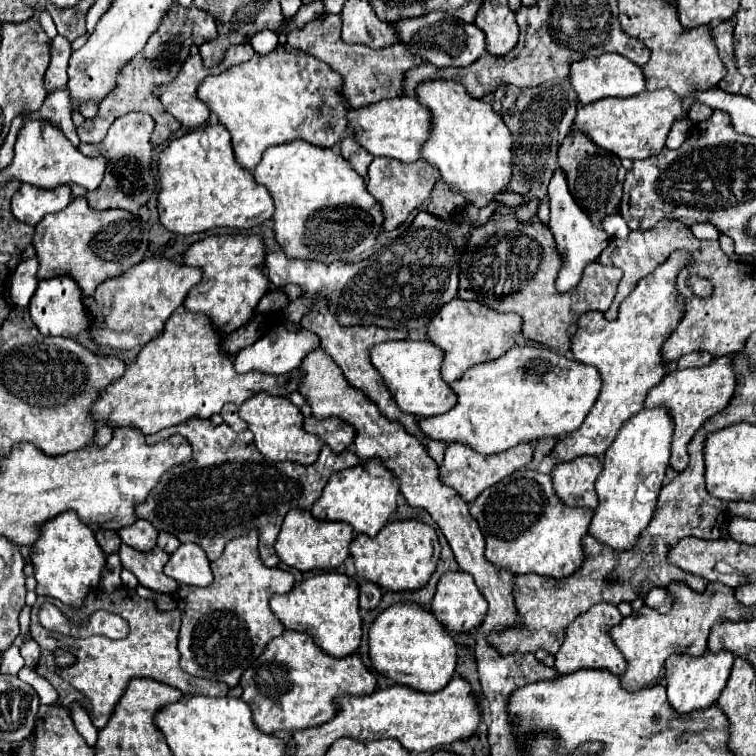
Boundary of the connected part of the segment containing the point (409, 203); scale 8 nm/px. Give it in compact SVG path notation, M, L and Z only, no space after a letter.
M375 157L373 163L369 165L369 175L367 175L367 191L379 201L381 211L383 211L383 231L393 231L397 229L415 209L419 209L431 195L433 185L441 179L439 169L429 165L427 161L419 159L411 165L397 163L387 157Z

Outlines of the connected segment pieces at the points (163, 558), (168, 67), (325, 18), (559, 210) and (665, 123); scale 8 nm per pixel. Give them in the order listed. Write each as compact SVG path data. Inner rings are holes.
M121 545L119 557L121 557L123 569L131 571L143 587L155 593L167 593L167 595L177 591L177 583L163 573L163 567L169 559L169 555L163 549L155 547L149 553L141 553L129 545Z
M173 3L173 9L169 9L169 13L165 13L165 21L161 21L161 29L157 29L157 33L153 33L153 37L149 37L145 49L141 53L137 53L137 57L133 57L133 61L127 61L123 67L121 67L121 73L117 75L117 89L113 89L113 93L109 93L109 97L105 97L105 101L101 101L99 105L99 111L93 119L85 119L81 127L77 127L77 135L81 139L81 143L99 143L109 125L125 115L125 113L131 113L131 111L137 111L137 113L149 113L155 121L155 133L151 137L153 145L161 145L169 139L169 135L173 131L177 131L181 125L177 119L173 119L161 105L161 101L151 93L151 89L155 85L161 85L161 83L167 83L171 81L181 63L189 57L189 45L193 43L205 43L209 41L209 37L217 37L217 27L215 27L215 19L197 9L195 5L191 7L181 7L179 3ZM183 25L189 25L193 29L193 37L185 43L179 43L179 31Z
M321 15L309 23L305 23L301 29L291 29L287 33L287 45L313 55L327 65L331 65L333 71L341 73L343 85L341 95L345 97L347 105L363 107L371 105L383 99L395 99L403 95L403 77L409 69L421 65L421 57L415 53L409 53L405 45L393 45L385 49L369 49L367 45L347 45L341 41L341 17L339 15Z
M557 169L557 173L553 175L547 195L549 195L549 207L551 207L551 217L549 217L549 225L547 227L553 233L555 249L557 249L559 257L561 257L561 261L563 261L561 269L559 269L559 275L557 275L557 281L555 281L555 289L557 289L557 293L567 293L569 289L573 289L581 281L585 265L595 261L599 257L599 253L607 247L609 235L603 229L595 227L591 223L591 219L573 201L571 193L567 189L565 175L563 175L561 169Z
M659 89L651 93L645 91L625 99L601 99L583 105L577 109L571 129L587 133L597 147L617 155L619 159L629 157L635 161L657 155L665 147L665 139L673 121L683 119L685 115L687 111L683 101L675 93L671 93L671 89Z

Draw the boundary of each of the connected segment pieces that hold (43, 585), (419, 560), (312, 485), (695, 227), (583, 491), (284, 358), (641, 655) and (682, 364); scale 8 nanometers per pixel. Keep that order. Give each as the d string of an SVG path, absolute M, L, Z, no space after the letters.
M65 511L39 527L39 537L31 547L31 563L37 579L37 595L55 597L67 605L81 605L89 589L99 585L105 555L91 529L77 519L77 513Z
M405 519L389 521L377 537L357 535L351 541L349 551L355 561L355 571L359 579L373 581L387 591L413 591L421 589L429 581L431 573L437 567L441 545L433 527L417 519Z
M193 419L177 427L163 429L159 433L179 433L193 445L193 457L185 465L169 469L149 491L145 503L137 505L137 519L151 521L159 531L175 535L181 543L197 543L207 553L209 561L215 561L223 553L223 547L237 535L257 529L259 533L259 557L267 567L277 567L273 543L279 535L281 521L287 515L287 507L311 509L321 497L325 483L333 471L355 467L359 457L345 449L335 455L327 445L321 449L319 459L305 467L299 463L273 463L267 461L253 445L253 433L235 433L225 423L215 427L211 421Z
M694 223L690 228L698 239L717 240L721 234L719 230L710 223Z
M589 455L555 465L551 477L557 497L569 507L595 509L597 507L595 479L599 477L601 469L603 463L597 457Z
M285 327L279 329L279 333L275 335L267 335L267 337L261 337L257 343L241 349L235 357L235 371L237 373L249 373L249 371L259 371L259 373L267 373L267 375L285 375L293 369L297 369L301 365L301 359L317 349L319 345L319 337L311 331L305 331L299 327L297 333L291 333L287 331Z
M671 583L669 595L673 597L671 609L659 613L655 609L641 609L635 617L635 611L621 621L621 625L609 631L613 643L623 653L627 661L625 673L619 677L625 691L639 691L643 687L653 687L663 681L663 663L673 653L685 653L691 657L701 657L707 653L707 637L715 623L721 621L749 621L753 619L755 607L743 607L735 601L735 591L725 589L705 589L703 593L691 591L683 583Z
M693 351L693 353L687 353L683 355L679 361L677 361L677 367L679 369L687 369L687 367L705 367L711 363L711 355L705 353L705 351Z

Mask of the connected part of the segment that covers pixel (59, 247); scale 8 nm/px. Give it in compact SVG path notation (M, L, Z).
M83 197L73 199L63 211L43 217L35 225L35 255L39 259L39 279L69 275L85 297L109 277L117 277L141 263L147 255L147 225L133 213L121 209L93 211Z

